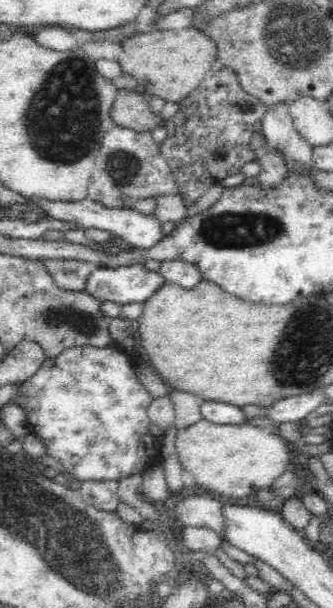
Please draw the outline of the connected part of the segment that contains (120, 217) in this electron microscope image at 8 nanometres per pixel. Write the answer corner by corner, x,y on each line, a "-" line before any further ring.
87,197
76,202
47,201
45,199
39,200
39,198
35,198
34,202
40,209
44,209
45,213
50,217
62,222
73,223
77,227
84,229
92,227
105,230
109,232
112,238
121,237
132,248
149,249
159,243
164,235
162,222
153,217
153,214
147,215
133,208
109,209
100,203
89,200

